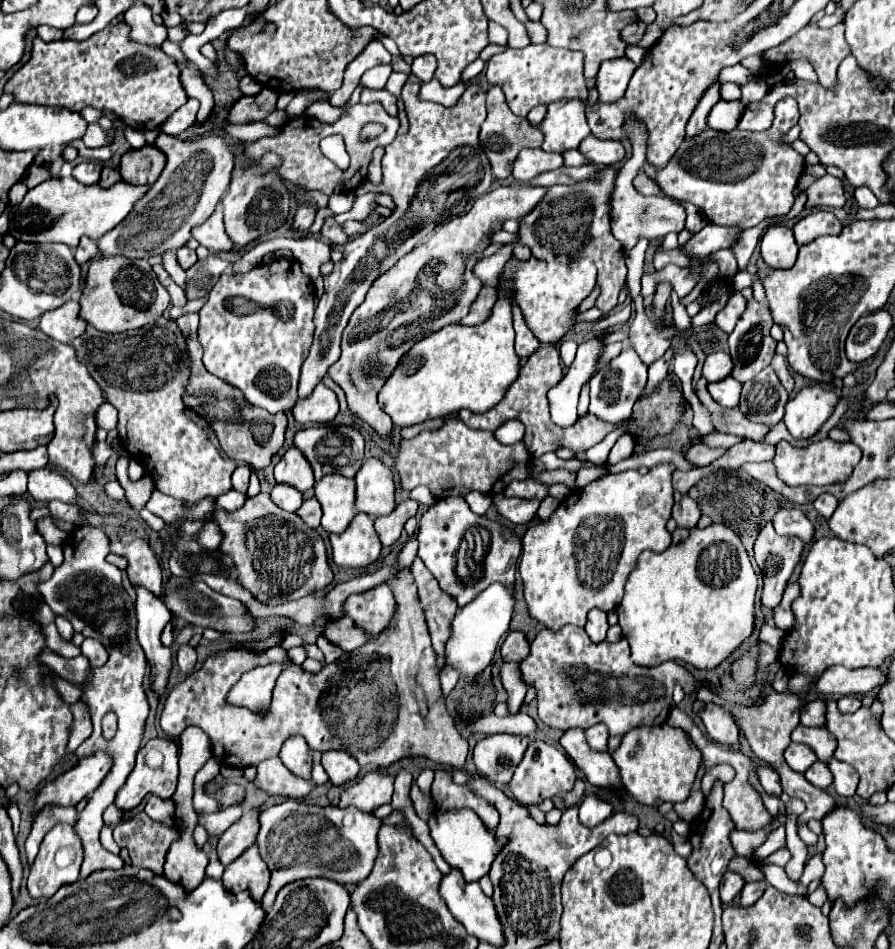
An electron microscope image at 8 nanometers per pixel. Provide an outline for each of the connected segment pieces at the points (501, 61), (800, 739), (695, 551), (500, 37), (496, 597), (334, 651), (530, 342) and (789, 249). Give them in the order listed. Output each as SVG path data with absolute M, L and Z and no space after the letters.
M528 45L524 49L508 47L504 53L494 55L486 67L486 79L492 85L498 85L504 95L506 103L518 117L526 117L532 107L538 103L552 103L556 99L586 99L588 89L582 75L584 69L584 55L580 51L570 49L556 49L548 45Z
M798 725L792 731L792 741L812 747L820 761L828 761L834 755L834 737L830 737L830 731L826 727Z
M710 525L706 529L694 527L686 541L670 545L662 553L644 551L638 557L638 567L628 577L626 593L618 607L622 635L630 643L632 661L638 665L660 665L678 659L696 669L718 667L754 633L756 587L756 573L740 537L724 525Z
M490 21L488 23L488 41L506 47L506 31L504 31L504 27L500 27L498 23Z
M494 583L482 593L478 593L468 605L458 609L450 623L450 637L444 649L446 655L444 667L456 669L460 677L468 677L468 679L480 675L490 665L500 637L508 631L512 607L514 607L514 591Z
M317 642L316 644L322 653L324 653L326 663L332 663L332 661L336 661L336 659L342 655L342 651L330 642Z
M510 299L510 301L512 301L512 315L514 315L514 331L516 331L516 353L518 353L518 357L526 359L530 353L534 353L540 347L540 341L528 329L518 303L514 299Z
M772 225L762 237L762 259L772 269L790 269L798 255L792 229L784 225Z

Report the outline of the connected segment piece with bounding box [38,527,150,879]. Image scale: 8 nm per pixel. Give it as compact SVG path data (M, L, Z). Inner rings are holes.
M96 527L78 529L78 533L68 535L62 549L64 549L64 563L54 569L54 575L50 581L38 585L40 587L38 591L42 593L44 601L50 605L50 609L56 615L66 617L74 629L82 629L80 633L84 637L98 639L110 655L106 665L102 665L98 669L90 669L86 681L80 685L80 691L82 691L80 701L84 701L90 709L94 733L74 751L74 755L78 759L82 759L82 757L90 757L90 755L102 751L112 759L112 769L108 771L108 775L104 777L100 787L88 795L88 803L78 813L78 821L74 825L74 831L80 837L82 849L84 849L80 877L86 879L90 873L94 873L98 869L114 869L114 871L122 869L122 859L118 855L108 853L100 845L98 833L102 829L102 813L108 805L114 803L116 791L130 775L136 753L140 749L144 721L150 711L148 697L144 691L144 677L148 673L148 661L146 661L142 647L138 645L138 637L136 637L134 601L122 587L120 569L106 561L106 555L108 555L106 533ZM106 711L114 711L118 717L118 731L116 731L114 739L110 739L110 741L106 741L102 737L102 729L100 729L100 721Z

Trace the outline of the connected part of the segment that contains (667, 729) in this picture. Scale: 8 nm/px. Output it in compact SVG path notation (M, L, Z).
M658 725L658 727L636 727L630 729L620 747L614 751L614 761L620 769L620 779L624 789L644 805L660 807L662 803L678 803L684 801L692 789L696 779L696 771L700 767L698 747L690 741L690 737L676 727Z

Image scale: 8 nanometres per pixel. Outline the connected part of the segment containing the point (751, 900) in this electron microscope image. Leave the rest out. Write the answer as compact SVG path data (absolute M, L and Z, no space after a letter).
M760 881L760 883L746 883L740 891L740 907L748 907L748 905L754 905L758 901L758 897L762 897L766 889L766 881Z

